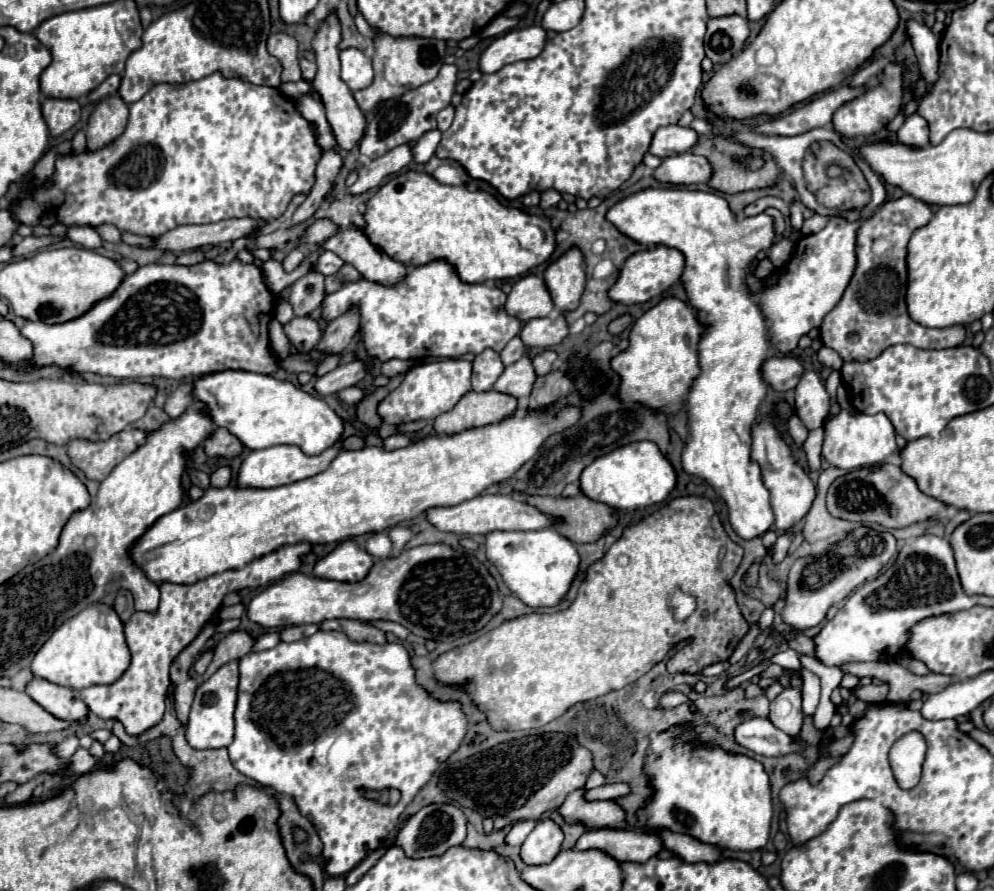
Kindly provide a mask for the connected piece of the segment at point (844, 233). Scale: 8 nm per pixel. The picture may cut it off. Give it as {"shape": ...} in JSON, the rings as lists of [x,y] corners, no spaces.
{"shape":[[[831,217],[825,229],[797,241],[793,259],[779,271],[777,287],[763,287],[757,295],[763,315],[771,321],[771,339],[779,351],[793,351],[799,337],[819,327],[823,317],[843,297],[857,267],[855,247],[859,227],[861,221]]]}

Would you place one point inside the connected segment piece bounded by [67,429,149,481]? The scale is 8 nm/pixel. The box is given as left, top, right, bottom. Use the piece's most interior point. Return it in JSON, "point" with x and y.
{"point":[96,460]}

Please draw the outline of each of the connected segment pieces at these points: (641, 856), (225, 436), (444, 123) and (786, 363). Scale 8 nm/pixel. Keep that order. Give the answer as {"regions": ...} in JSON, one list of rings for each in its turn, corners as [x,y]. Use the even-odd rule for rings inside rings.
{"regions":[[[[617,829],[587,831],[577,839],[575,849],[601,849],[621,863],[625,861],[643,863],[661,851],[659,839],[655,839],[655,835],[639,833],[635,829],[633,831],[617,831]]],[[[215,429],[205,439],[203,449],[207,455],[215,455],[215,457],[237,457],[243,451],[243,445],[227,429]]],[[[452,105],[447,106],[445,109],[443,109],[438,115],[437,115],[437,128],[444,132],[446,131],[450,126],[454,119],[455,115],[455,107]]],[[[771,357],[767,363],[763,363],[763,379],[767,379],[775,391],[795,389],[803,373],[805,369],[795,357]]]]}

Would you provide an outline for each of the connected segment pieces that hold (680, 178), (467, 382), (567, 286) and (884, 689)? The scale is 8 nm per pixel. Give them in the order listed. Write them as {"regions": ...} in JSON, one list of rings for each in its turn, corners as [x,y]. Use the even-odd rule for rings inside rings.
{"regions":[[[[691,151],[665,157],[661,165],[653,171],[655,179],[671,185],[699,185],[707,183],[713,175],[711,163],[703,155]]],[[[441,359],[413,367],[403,383],[379,403],[379,415],[387,423],[401,425],[417,419],[435,419],[455,407],[455,403],[471,391],[471,363],[465,359]]],[[[577,247],[565,251],[557,261],[545,269],[545,283],[553,297],[555,309],[571,311],[579,305],[585,289],[583,253]]],[[[881,683],[881,685],[867,685],[867,687],[861,687],[857,689],[857,699],[861,701],[867,701],[867,703],[885,703],[887,699],[887,693],[889,693],[889,685],[887,683]]]]}

